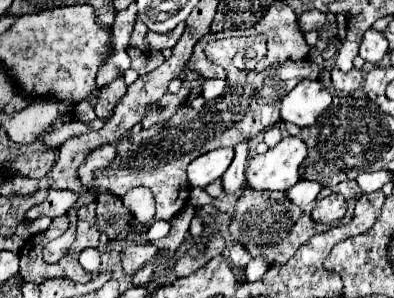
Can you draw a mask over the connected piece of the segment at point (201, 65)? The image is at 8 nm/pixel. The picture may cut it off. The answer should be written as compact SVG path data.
M208 33L208 35L204 35L204 37L196 43L192 57L188 59L188 63L184 65L182 73L178 75L180 81L184 81L190 71L196 71L196 73L200 73L200 75L204 75L204 77L216 77L216 79L224 79L224 77L226 77L226 71L224 71L220 65L212 63L212 61L204 55L204 45L206 45L210 39L214 39L214 37L216 37L214 33Z

